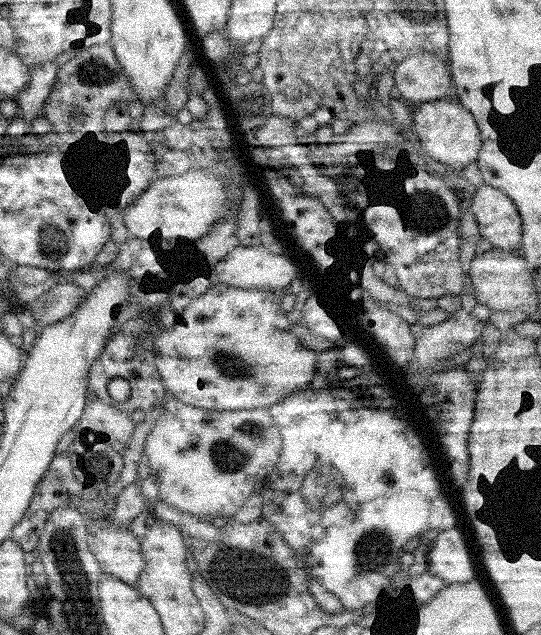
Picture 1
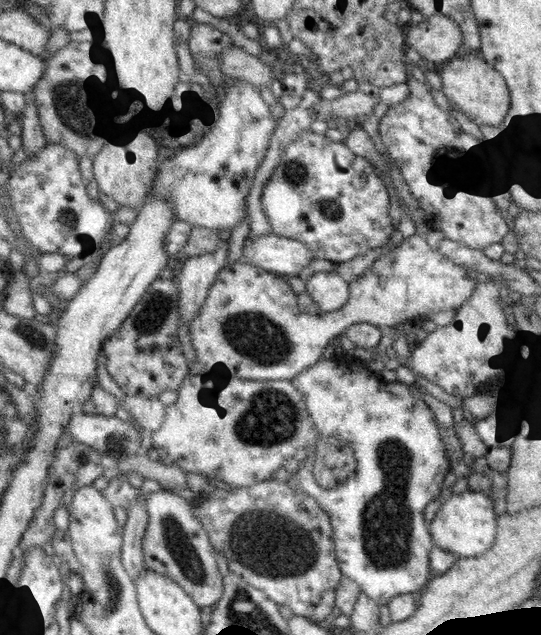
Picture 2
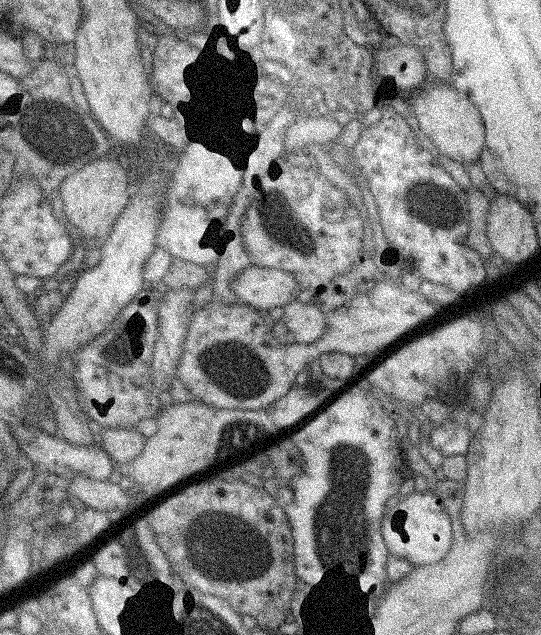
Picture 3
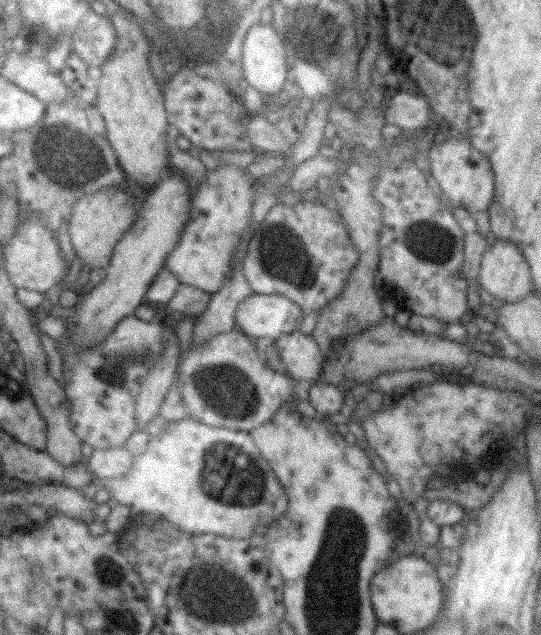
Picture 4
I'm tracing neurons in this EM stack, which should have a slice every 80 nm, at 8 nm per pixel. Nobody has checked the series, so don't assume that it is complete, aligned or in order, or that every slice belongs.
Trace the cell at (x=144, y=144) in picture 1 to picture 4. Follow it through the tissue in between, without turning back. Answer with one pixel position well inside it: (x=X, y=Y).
(x=98, y=221)

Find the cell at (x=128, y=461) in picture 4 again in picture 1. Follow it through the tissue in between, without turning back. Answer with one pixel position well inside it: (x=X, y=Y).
(x=98, y=416)

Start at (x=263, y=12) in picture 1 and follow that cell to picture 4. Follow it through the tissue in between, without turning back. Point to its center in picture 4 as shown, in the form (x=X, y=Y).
(x=263, y=59)

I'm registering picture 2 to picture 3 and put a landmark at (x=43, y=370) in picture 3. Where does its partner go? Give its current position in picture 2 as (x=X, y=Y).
(x=73, y=348)

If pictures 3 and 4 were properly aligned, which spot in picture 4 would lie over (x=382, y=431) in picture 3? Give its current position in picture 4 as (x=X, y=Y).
(x=382, y=494)

